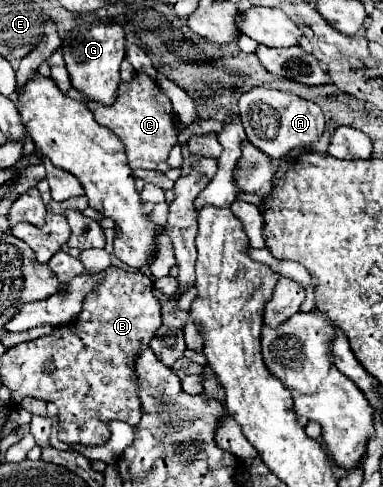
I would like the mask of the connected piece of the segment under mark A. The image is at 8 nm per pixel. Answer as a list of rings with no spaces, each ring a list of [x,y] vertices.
[[[255,87],[241,95],[237,107],[239,107],[239,117],[245,127],[247,139],[255,147],[265,151],[271,159],[285,159],[299,145],[315,143],[325,131],[321,107],[291,93]]]

